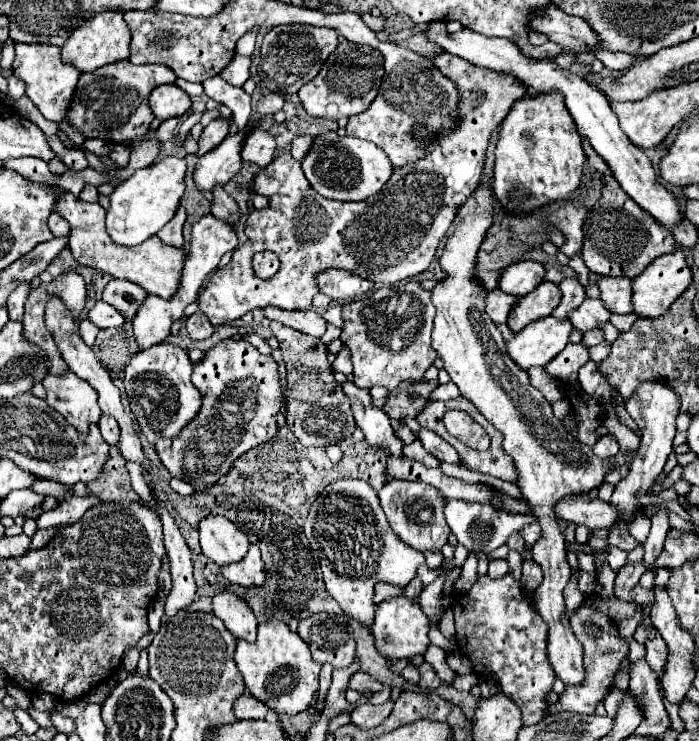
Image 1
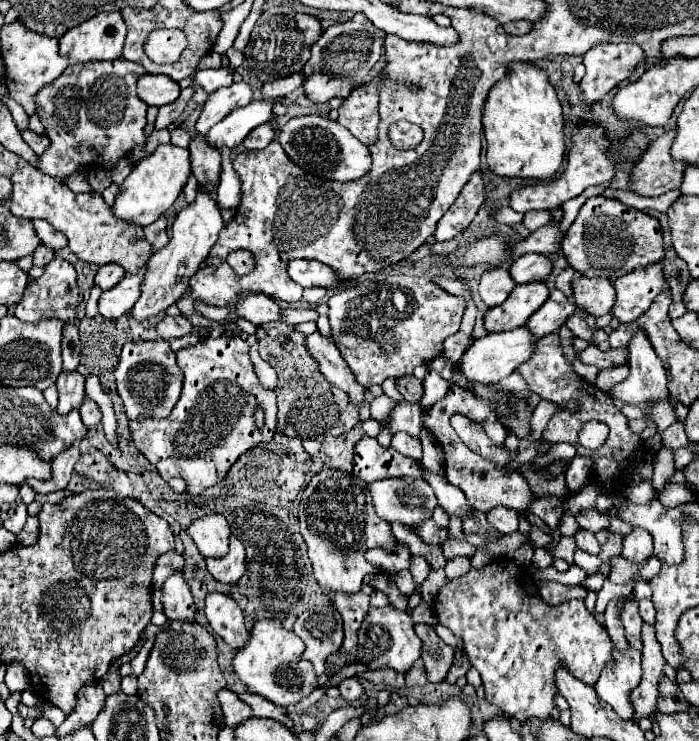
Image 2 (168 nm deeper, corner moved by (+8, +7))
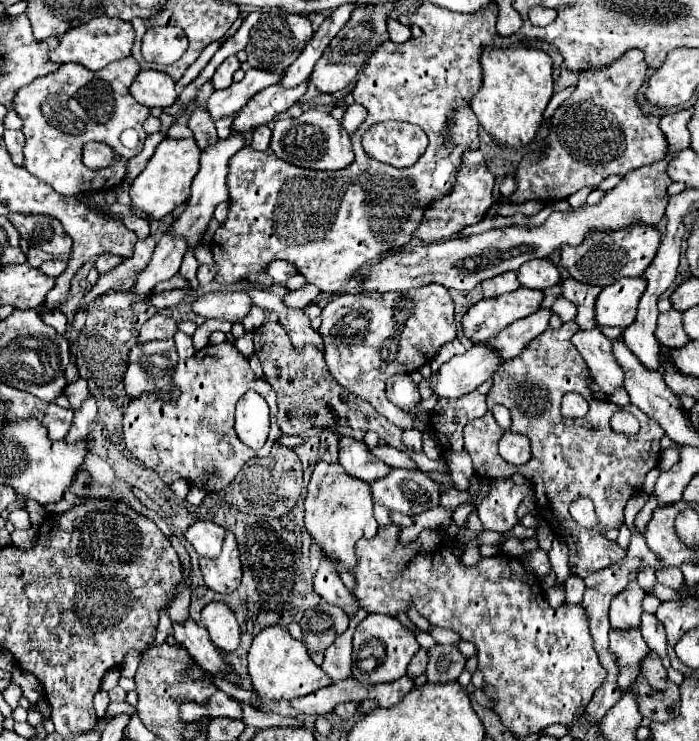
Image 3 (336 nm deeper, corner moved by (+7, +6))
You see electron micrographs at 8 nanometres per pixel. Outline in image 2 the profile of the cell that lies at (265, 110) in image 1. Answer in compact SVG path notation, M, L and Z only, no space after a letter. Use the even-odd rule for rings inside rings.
M295 73L295 75L289 75L289 77L277 79L273 83L265 83L263 89L261 89L261 95L263 95L263 99L281 99L287 93L291 93L293 89L297 89L301 83L303 83L303 75Z

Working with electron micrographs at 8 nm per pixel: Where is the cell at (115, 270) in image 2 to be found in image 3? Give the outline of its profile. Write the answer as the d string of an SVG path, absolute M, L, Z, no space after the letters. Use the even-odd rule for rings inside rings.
M102 254L102 256L98 256L98 260L96 260L96 268L98 268L100 274L106 274L106 272L112 270L114 266L118 266L120 262L122 262L120 256L114 256L114 254Z

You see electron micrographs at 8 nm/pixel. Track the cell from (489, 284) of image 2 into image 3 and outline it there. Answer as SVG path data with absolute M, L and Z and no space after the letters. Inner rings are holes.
M506 272L506 274L500 274L500 276L494 276L486 282L482 282L482 288L484 288L484 296L486 298L494 298L494 296L502 296L502 294L508 294L508 292L514 292L518 290L522 284L518 282L518 276L516 272Z

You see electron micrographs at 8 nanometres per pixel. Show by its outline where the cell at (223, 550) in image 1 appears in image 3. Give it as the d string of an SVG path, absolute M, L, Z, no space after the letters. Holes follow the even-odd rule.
M196 522L184 532L184 538L200 556L218 558L224 542L224 532L226 530L214 522Z

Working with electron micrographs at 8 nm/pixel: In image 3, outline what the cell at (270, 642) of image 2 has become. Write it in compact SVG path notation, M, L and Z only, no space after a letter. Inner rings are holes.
M280 626L264 628L254 638L250 652L248 652L248 672L250 672L250 680L252 680L256 694L262 698L272 698L272 700L300 698L300 696L312 694L312 692L332 684L328 674L310 660L306 646L302 642L294 640L288 634L288 630L284 630Z

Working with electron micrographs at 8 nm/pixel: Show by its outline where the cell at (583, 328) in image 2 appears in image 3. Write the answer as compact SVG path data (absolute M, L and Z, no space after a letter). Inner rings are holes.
M600 328L578 330L572 336L572 344L584 358L594 382L606 394L624 388L624 374L612 354L612 342L600 332Z

